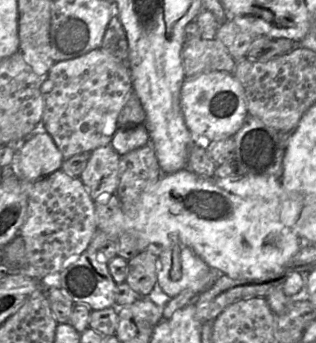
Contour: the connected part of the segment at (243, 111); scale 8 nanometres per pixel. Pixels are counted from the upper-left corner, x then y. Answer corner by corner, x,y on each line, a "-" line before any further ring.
226,71
202,72
185,77
180,90
180,108
185,125
194,139
204,141
233,138
248,115
242,86
233,73

